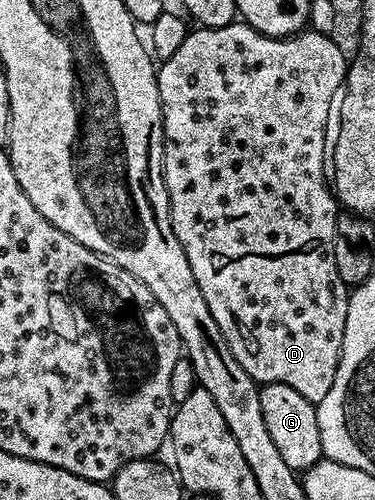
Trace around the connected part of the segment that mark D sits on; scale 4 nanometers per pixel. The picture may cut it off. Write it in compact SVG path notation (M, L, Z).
M238 20L223 28L194 29L185 37L175 56L160 63L157 72L161 132L165 143L161 170L165 174L165 187L169 193L169 215L175 236L179 244L183 244L185 255L191 264L191 272L195 272L195 280L199 280L203 300L207 300L207 308L211 308L211 316L215 316L215 324L219 324L223 340L227 340L227 348L231 348L235 360L239 360L239 364L247 368L254 382L287 384L287 388L295 388L299 396L314 404L321 402L323 396L331 392L331 384L335 384L335 372L339 368L343 348L343 332L347 328L347 308L351 293L350 287L346 286L335 268L333 237L339 204L334 198L334 191L327 183L327 143L331 138L329 117L332 114L334 117L335 101L346 83L347 71L347 54L345 58L335 39L336 37L308 28L289 38L272 38Z

